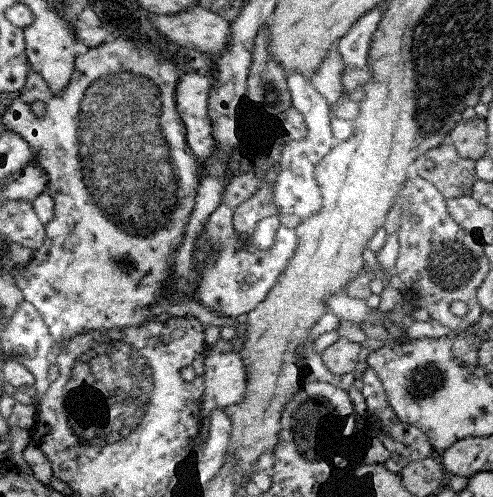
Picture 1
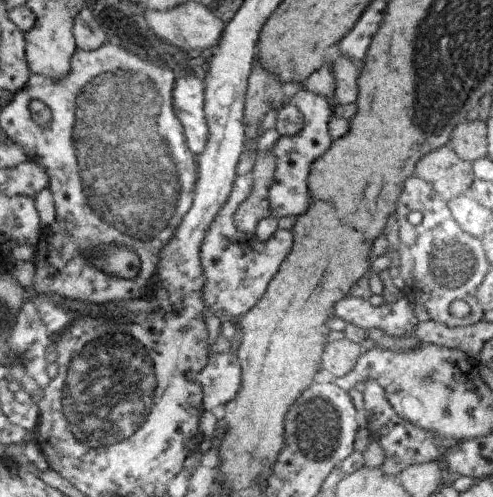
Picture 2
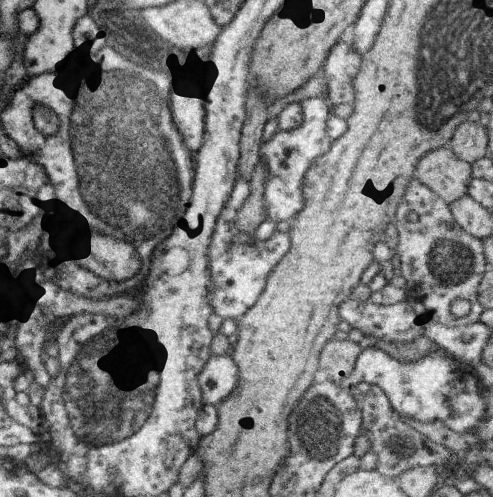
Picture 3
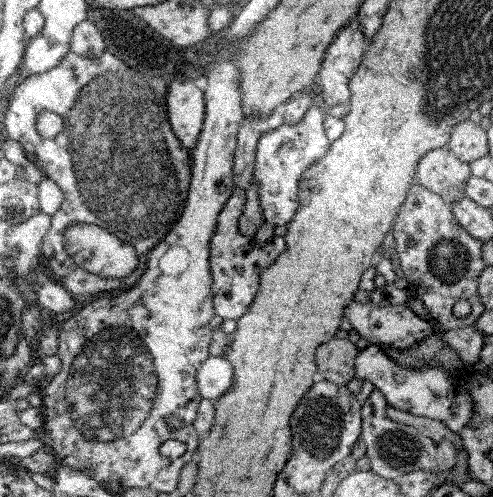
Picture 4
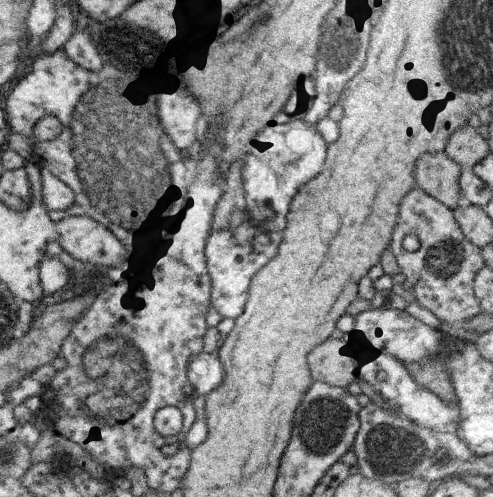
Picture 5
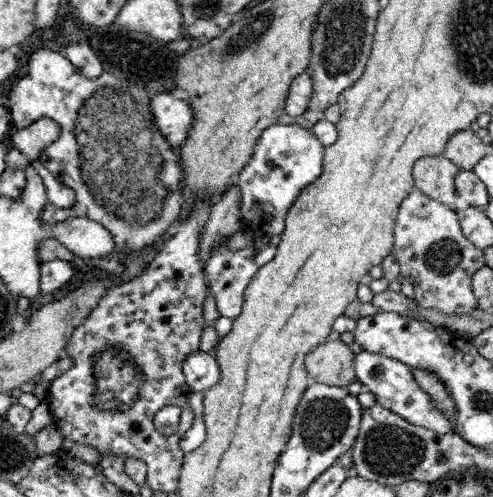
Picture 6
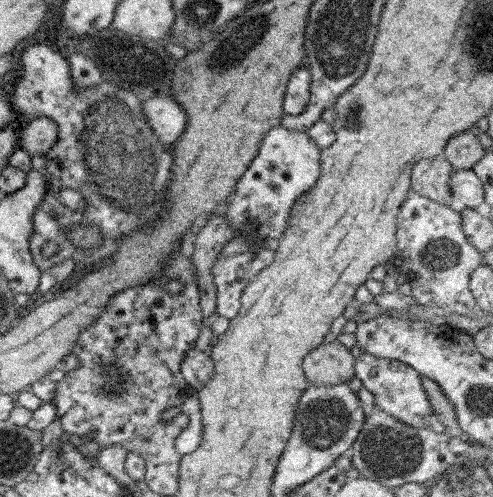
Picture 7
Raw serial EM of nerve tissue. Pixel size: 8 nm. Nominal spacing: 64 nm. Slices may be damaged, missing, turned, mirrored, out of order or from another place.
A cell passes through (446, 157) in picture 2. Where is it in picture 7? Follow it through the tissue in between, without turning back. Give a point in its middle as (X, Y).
(431, 178)

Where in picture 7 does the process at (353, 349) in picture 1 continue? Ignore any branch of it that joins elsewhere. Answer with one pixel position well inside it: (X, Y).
(332, 364)

